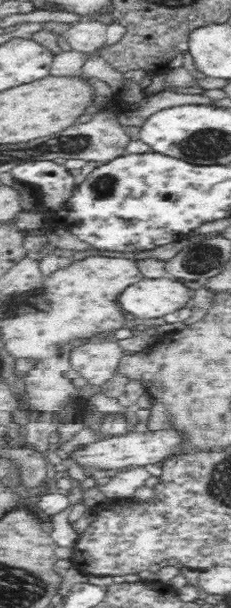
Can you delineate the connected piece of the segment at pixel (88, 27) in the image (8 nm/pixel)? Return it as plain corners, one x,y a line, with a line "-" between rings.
81,20
72,23
73,27
65,34
73,50
91,54
106,45
108,25
96,20

